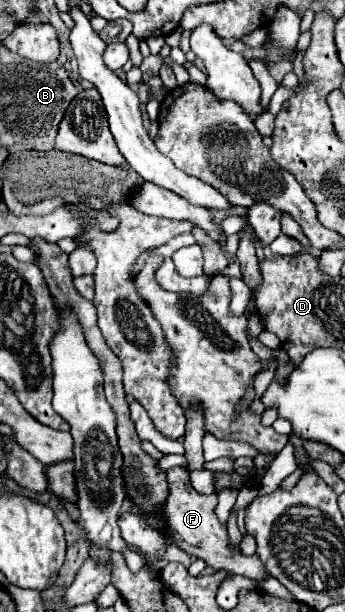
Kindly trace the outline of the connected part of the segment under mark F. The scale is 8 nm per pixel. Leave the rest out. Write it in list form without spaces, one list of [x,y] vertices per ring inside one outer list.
[[[182,466],[170,468],[168,470],[168,498],[164,500],[162,508],[160,508],[160,516],[164,518],[164,526],[166,526],[166,534],[168,538],[186,554],[202,558],[208,566],[212,566],[214,570],[226,570],[230,574],[242,574],[246,578],[252,580],[262,580],[266,576],[264,564],[260,562],[260,558],[254,556],[244,556],[238,554],[230,548],[228,544],[228,534],[226,534],[226,526],[218,522],[214,508],[218,504],[216,494],[204,496],[196,490],[192,490],[192,484],[188,482],[188,470]]]

